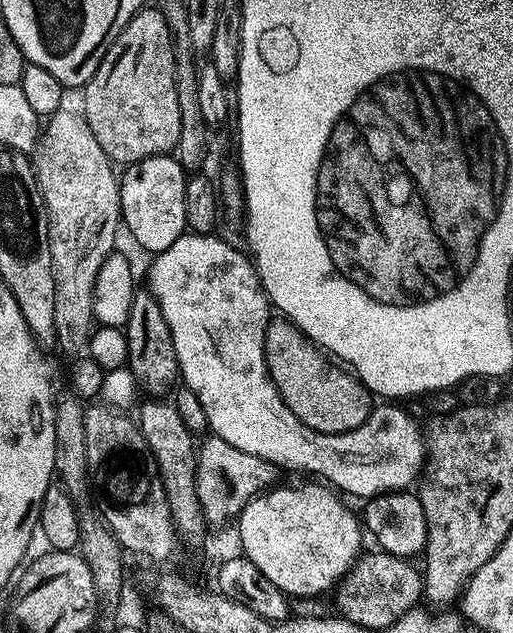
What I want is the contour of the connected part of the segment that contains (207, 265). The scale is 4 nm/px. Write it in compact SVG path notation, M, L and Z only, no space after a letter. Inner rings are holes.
M215 234L179 236L173 246L152 259L155 261L147 272L147 284L151 287L148 288L149 295L161 306L169 334L173 334L182 383L190 392L197 394L197 402L201 402L201 410L205 410L208 429L229 442L229 446L245 450L245 454L257 454L257 458L273 462L280 470L292 468L295 472L312 472L328 480L332 489L340 488L351 496L370 498L381 496L385 491L406 489L415 471L418 468L420 471L421 455L425 450L420 425L415 425L395 405L398 403L383 402L380 408L379 405L372 407L369 418L365 418L357 430L318 432L305 426L305 422L285 406L267 372L263 347L267 326L273 319L273 305L257 279L252 261L217 237Z

